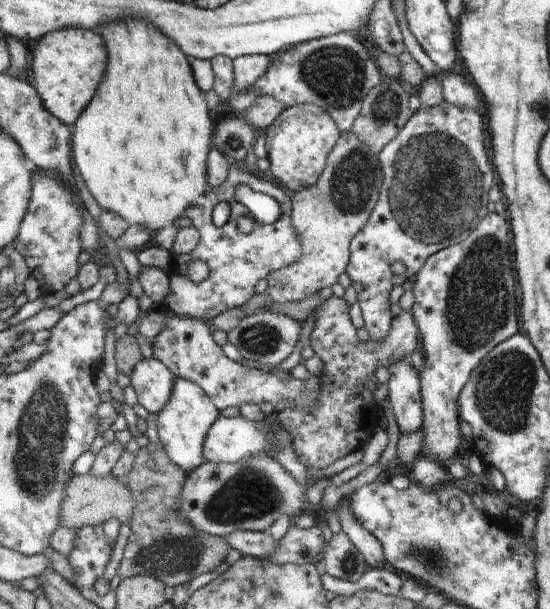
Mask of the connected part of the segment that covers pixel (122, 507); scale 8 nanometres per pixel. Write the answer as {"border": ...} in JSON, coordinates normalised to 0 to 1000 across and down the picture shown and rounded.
{"border":[[[164,778],[135,780],[116,800],[107,864],[138,870],[158,864],[187,862],[200,851],[211,851],[215,857],[225,860],[238,857],[244,829],[238,805],[231,795],[218,793],[209,782],[182,785]]]}

